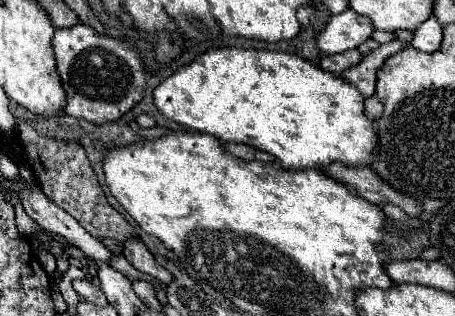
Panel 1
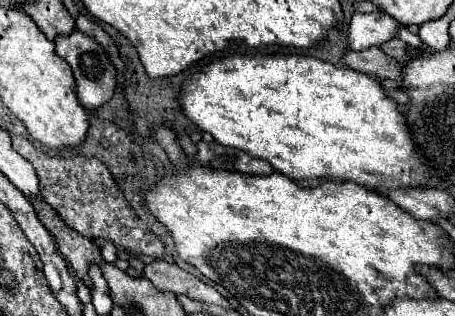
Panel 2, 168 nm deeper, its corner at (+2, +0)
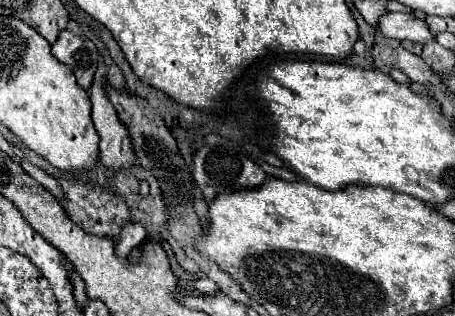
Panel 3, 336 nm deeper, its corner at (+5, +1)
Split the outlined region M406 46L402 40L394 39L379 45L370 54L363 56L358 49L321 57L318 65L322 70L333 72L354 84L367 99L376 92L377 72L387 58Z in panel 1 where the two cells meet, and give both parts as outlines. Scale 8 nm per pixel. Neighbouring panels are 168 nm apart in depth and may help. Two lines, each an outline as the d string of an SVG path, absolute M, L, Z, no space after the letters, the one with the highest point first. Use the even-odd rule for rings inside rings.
M399 39L379 45L379 48L363 56L359 64L352 66L349 70L340 74L340 76L354 84L367 99L376 92L378 69L383 67L387 58L402 50L404 46L406 44Z
M352 49L333 55L324 55L321 57L318 65L322 70L340 75L349 70L352 66L359 64L361 59L363 59L363 54L361 54L358 49Z

